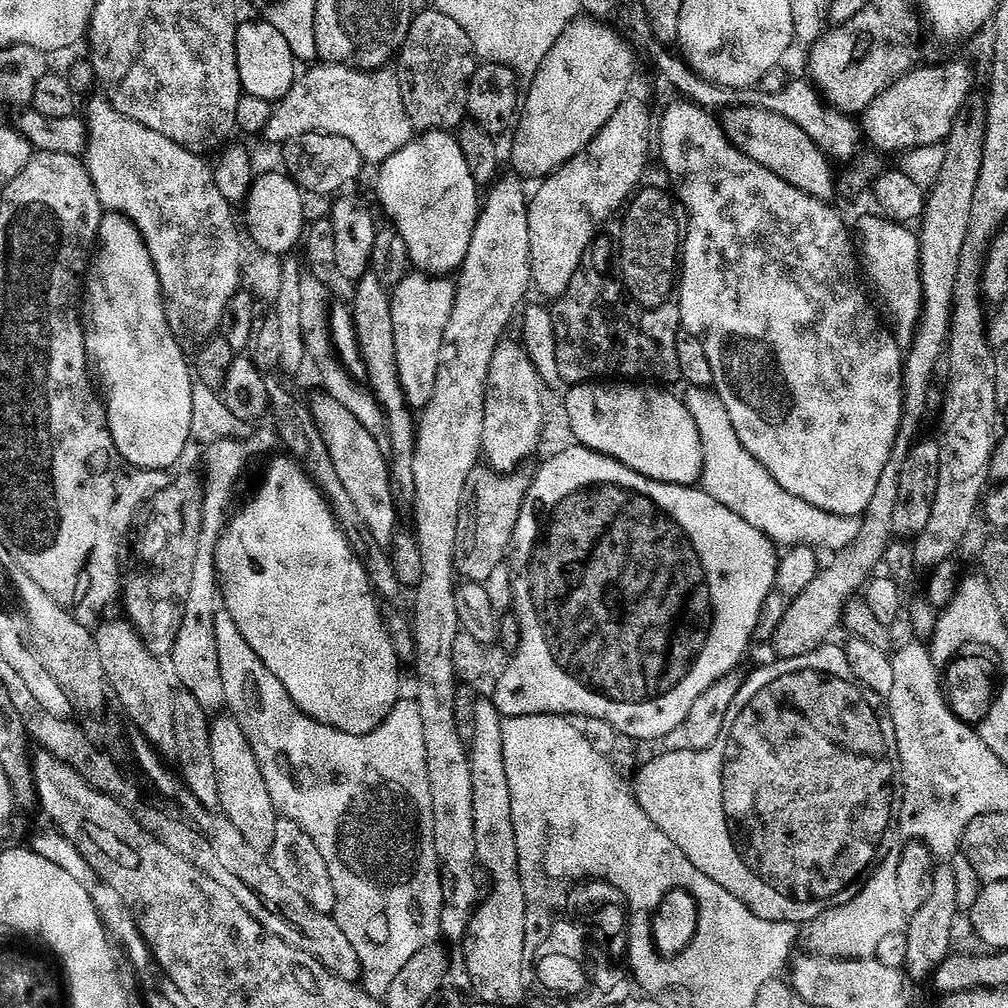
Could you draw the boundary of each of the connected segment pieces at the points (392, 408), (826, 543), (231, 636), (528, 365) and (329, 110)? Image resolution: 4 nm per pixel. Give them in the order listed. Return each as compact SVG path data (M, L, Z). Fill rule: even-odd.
M374 272L366 273L355 285L354 302L350 304L350 311L355 322L357 344L360 346L361 359L370 386L374 392L375 401L381 405L386 415L388 437L386 444L390 446L394 456L398 460L409 461L416 447L416 420L407 403L403 385L400 383L400 375L397 370L396 339L393 330L393 314L391 297L387 289L383 288L383 279L374 275Z
M689 387L687 391L682 399L696 420L704 451L702 487L705 492L777 546L814 548L821 553L835 554L858 538L861 521L857 517L823 512L778 486L776 479L741 446L715 391L694 387Z
M220 610L213 622L214 647L218 664L218 683L224 687L224 700L228 703L227 711L233 720L238 722L240 729L246 734L246 738L252 747L254 758L262 770L262 778L266 782L266 790L272 799L272 807L283 819L292 820L303 832L318 846L318 854L328 867L328 878L330 881L330 892L336 895L336 912L334 919L336 925L346 934L346 942L354 950L354 954L360 959L362 972L362 984L371 995L380 998L388 991L390 982L418 954L433 943L432 940L440 934L440 918L442 914L442 890L440 886L440 864L436 861L436 843L434 842L434 810L432 809L432 799L430 798L430 778L428 777L428 763L426 762L426 734L422 734L422 714L418 710L415 699L401 699L390 710L390 714L382 723L370 734L355 736L339 732L336 728L331 728L325 724L320 724L316 720L311 720L304 712L300 712L292 699L286 694L286 690L270 670L250 650L250 646L240 636L239 630L234 626L234 618L230 614Z
M504 342L497 347L484 387L480 450L483 463L491 471L501 474L515 473L519 469L516 467L539 446L540 435L544 432L540 376L525 349L519 343L516 344Z
M327 62L319 66L303 73L271 109L262 133L267 143L283 146L300 135L337 135L349 139L369 165L379 166L414 139L395 71L362 72Z

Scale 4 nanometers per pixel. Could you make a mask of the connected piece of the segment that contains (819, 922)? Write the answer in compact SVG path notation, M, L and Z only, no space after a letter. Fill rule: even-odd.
M881 863L863 881L852 900L808 921L802 932L802 944L808 947L805 949L813 956L823 956L825 960L867 960L875 957L880 939L897 931L899 924L896 923L902 920L895 874L891 863Z

